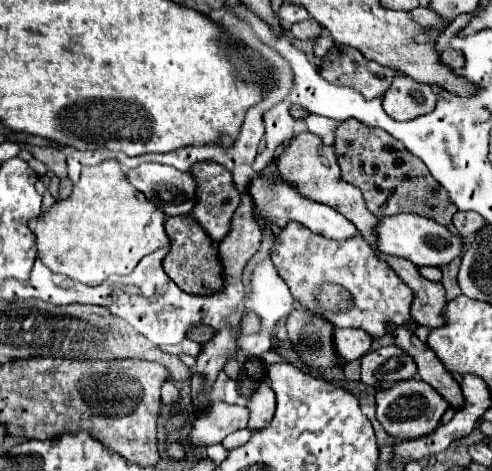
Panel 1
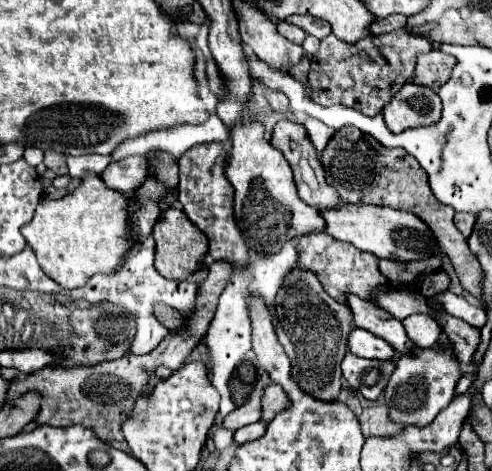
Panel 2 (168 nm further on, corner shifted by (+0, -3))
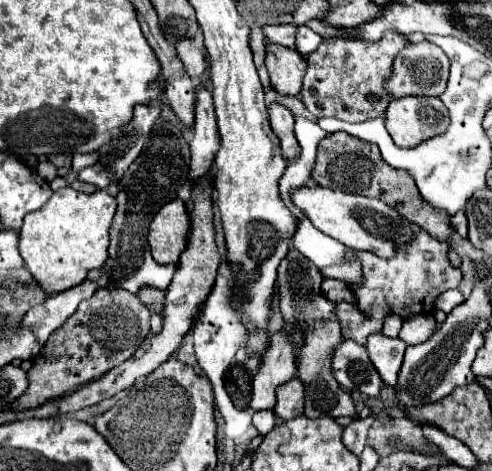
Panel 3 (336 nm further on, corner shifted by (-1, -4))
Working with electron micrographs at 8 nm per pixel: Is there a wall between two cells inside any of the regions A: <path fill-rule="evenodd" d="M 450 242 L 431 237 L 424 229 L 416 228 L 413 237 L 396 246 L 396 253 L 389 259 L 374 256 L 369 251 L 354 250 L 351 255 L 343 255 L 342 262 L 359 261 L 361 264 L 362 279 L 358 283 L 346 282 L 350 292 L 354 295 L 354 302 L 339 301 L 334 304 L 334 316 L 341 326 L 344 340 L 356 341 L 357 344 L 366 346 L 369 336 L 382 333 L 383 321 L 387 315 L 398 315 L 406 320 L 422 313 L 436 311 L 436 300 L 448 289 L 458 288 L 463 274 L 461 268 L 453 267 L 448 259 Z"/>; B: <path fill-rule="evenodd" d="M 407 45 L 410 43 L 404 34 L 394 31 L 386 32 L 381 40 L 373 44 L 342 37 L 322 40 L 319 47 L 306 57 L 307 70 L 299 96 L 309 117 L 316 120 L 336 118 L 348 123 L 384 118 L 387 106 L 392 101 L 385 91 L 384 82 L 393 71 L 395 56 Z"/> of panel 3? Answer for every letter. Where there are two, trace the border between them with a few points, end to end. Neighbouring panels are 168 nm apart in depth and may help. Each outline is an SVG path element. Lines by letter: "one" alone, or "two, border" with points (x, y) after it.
A: one
B: one

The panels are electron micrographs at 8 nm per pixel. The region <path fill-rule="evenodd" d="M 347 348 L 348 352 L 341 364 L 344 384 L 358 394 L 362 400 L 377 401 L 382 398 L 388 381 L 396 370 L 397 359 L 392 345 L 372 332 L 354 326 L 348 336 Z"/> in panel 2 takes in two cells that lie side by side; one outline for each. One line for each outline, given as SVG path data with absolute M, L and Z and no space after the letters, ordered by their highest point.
M355 326L349 333L347 348L362 358L389 360L396 357L394 348L386 340Z
M348 351L341 364L344 384L362 400L377 401L382 398L388 381L395 372L396 363L396 357L389 360L368 359Z

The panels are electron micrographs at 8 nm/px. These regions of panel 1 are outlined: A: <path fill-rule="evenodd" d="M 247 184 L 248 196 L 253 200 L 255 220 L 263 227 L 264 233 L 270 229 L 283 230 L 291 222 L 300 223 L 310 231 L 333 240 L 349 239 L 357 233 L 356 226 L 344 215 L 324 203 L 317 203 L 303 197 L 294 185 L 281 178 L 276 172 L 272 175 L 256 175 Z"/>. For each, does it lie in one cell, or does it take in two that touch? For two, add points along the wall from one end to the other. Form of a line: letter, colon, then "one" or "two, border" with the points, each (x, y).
A: one

